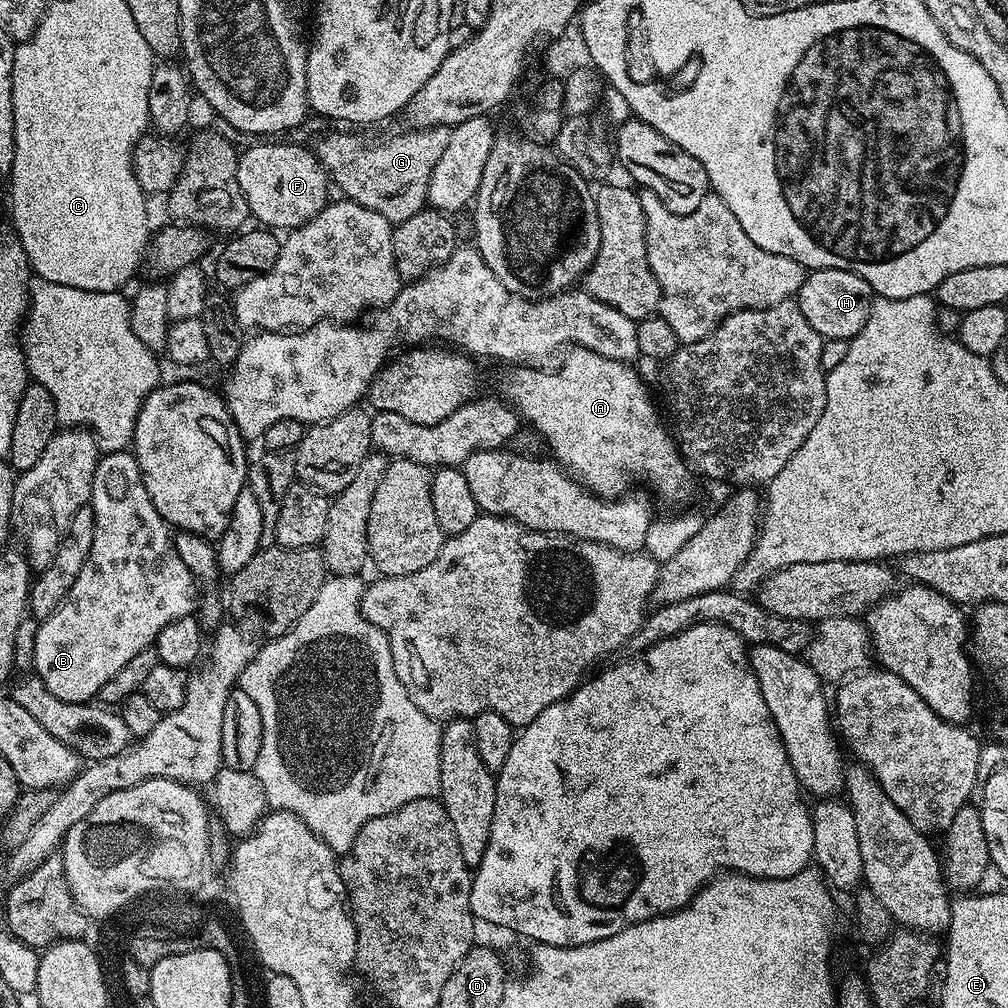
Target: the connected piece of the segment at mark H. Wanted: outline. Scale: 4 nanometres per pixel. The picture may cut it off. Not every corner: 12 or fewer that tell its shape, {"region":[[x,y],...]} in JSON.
{"region":[[841,268],[805,275],[794,299],[825,340],[870,318],[868,280]]}

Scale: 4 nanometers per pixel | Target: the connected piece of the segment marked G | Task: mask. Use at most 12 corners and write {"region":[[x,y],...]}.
{"region":[[447,128],[314,144],[349,200],[406,222],[428,204]]}

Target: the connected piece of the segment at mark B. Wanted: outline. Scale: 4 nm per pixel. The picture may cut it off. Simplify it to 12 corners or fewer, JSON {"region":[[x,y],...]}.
{"region":[[131,451],[94,470],[94,546],[32,668],[84,704],[198,582]]}

